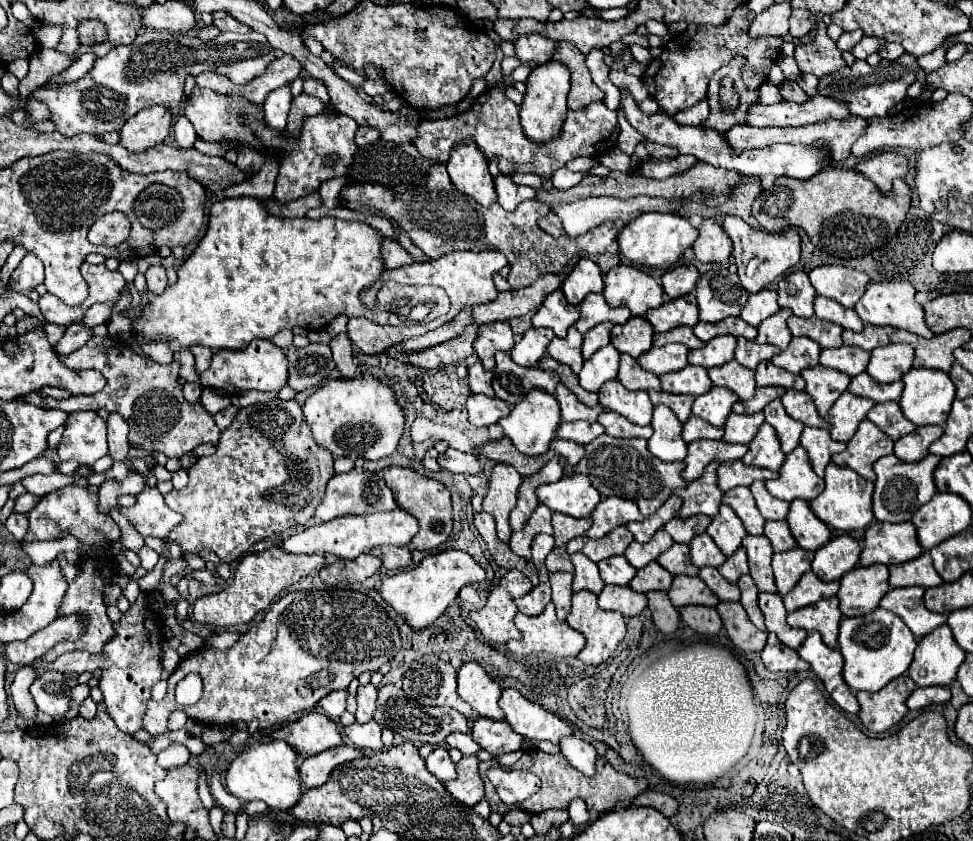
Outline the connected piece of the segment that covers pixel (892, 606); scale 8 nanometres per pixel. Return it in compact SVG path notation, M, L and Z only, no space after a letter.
M918 586L894 588L880 600L880 608L886 608L896 616L900 616L906 622L906 626L914 632L914 636L926 636L934 628L942 626L946 622L946 616L926 610L922 596L924 588Z

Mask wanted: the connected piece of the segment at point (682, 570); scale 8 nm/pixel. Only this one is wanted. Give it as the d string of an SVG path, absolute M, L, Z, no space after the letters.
M672 544L664 554L660 554L656 558L656 562L666 568L672 576L678 576L678 574L688 574L688 576L698 576L700 568L696 568L692 562L690 562L690 550L688 550L688 544Z

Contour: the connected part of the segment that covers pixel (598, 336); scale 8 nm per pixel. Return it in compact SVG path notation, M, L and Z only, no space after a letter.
M604 322L604 324L598 324L594 326L592 330L588 330L584 334L584 344L582 344L582 354L584 354L584 360L588 360L596 350L604 348L610 344L610 332L612 332L614 324L612 322Z

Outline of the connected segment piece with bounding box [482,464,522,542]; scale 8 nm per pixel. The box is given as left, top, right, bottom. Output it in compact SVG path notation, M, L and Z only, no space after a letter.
M496 464L492 470L492 478L488 484L488 494L482 502L484 512L492 514L498 524L498 538L508 542L512 536L512 528L508 524L510 510L516 506L516 494L522 476L508 464Z

